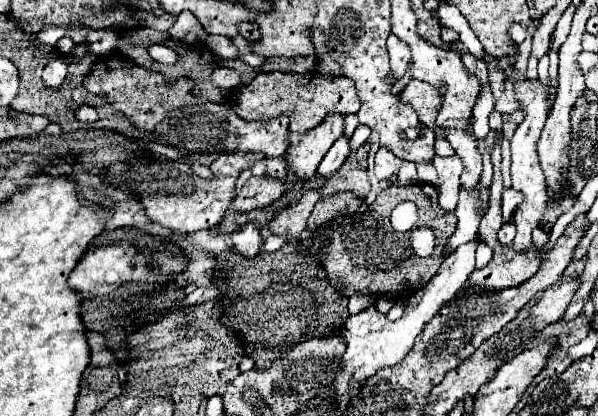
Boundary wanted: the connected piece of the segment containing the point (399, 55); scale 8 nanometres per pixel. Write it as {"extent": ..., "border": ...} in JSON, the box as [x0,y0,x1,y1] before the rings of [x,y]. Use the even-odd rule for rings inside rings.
{"extent":[388,35,410,81],"border":[[[394,35],[388,37],[388,53],[390,53],[390,67],[392,67],[392,75],[394,81],[402,79],[406,69],[408,69],[408,61],[410,61],[410,49],[406,49],[406,45],[402,45],[402,41]]]}

